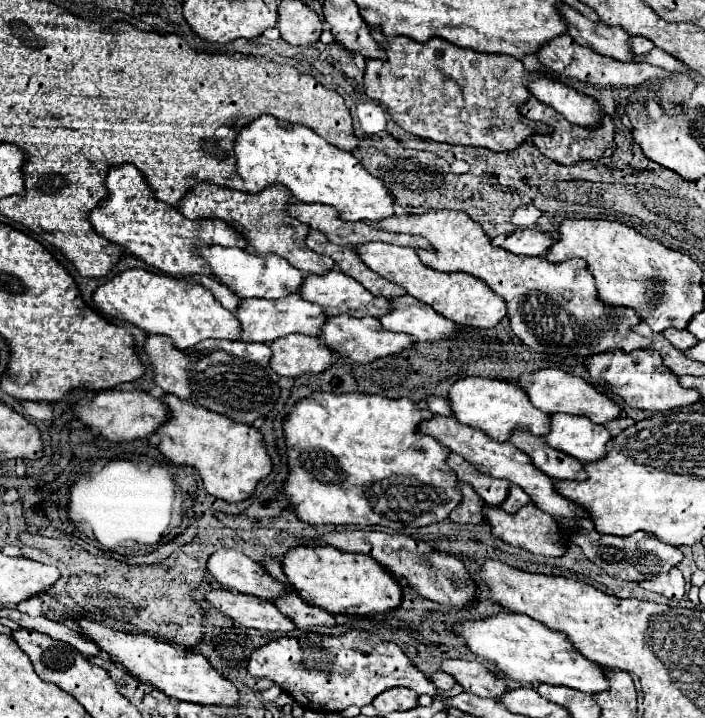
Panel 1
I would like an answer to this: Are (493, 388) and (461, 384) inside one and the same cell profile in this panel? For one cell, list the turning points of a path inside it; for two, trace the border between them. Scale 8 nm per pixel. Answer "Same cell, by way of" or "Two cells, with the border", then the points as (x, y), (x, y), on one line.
Same cell, by way of (476, 394)

